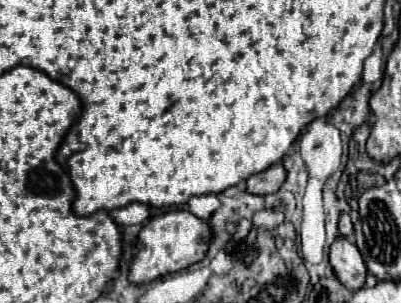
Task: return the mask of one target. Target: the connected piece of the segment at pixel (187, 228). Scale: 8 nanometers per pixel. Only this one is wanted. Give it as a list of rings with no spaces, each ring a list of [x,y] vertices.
[[[169,210],[165,214],[153,216],[139,234],[139,242],[137,242],[139,252],[133,258],[129,280],[133,284],[145,284],[159,276],[179,272],[179,270],[189,268],[191,264],[201,262],[207,254],[211,238],[213,238],[213,232],[211,232],[209,222],[197,218],[189,210]]]

